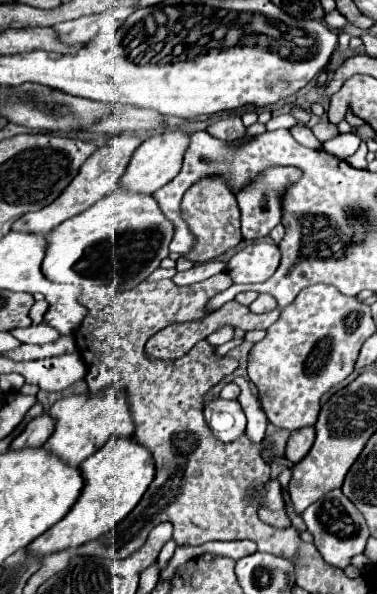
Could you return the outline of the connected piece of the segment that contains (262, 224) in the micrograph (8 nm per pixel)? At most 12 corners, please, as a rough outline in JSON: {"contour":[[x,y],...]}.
{"contour":[[270,168],[238,194],[242,238],[260,240],[282,216],[296,168]]}

